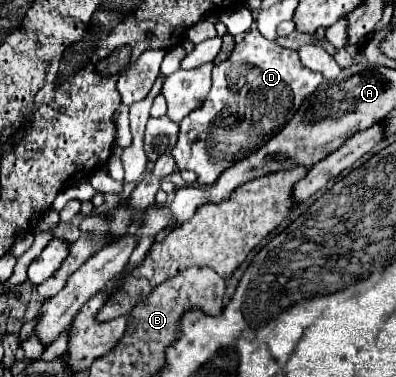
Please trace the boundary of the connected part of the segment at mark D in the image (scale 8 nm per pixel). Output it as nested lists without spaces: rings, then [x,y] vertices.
[[[252,29],[236,43],[232,55],[214,67],[212,79],[212,91],[202,107],[180,123],[180,137],[172,151],[178,169],[194,171],[200,185],[212,185],[224,169],[260,149],[290,121],[324,77],[304,67],[298,51],[284,49]]]

